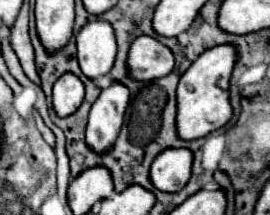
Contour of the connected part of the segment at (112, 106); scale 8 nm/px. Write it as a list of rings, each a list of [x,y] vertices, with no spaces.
[[[113,83],[103,89],[99,99],[89,111],[89,123],[85,129],[85,143],[95,153],[105,153],[113,147],[123,125],[129,93],[127,87]]]

